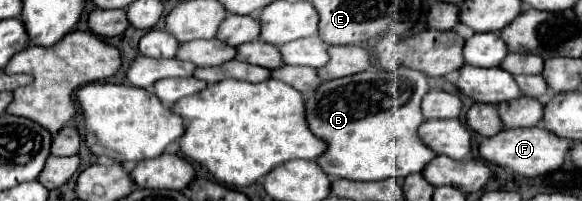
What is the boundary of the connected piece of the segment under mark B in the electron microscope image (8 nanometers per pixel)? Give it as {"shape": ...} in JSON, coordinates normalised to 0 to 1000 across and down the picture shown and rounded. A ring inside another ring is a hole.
{"shape":[[[632,343],[601,383],[557,403],[526,502],[526,592],[533,652],[564,711],[560,761],[546,781],[546,821],[567,881],[605,900],[656,900],[667,881],[694,891],[704,861],[722,861],[749,781],[749,761],[742,761],[742,741],[735,741],[718,682],[718,632],[732,602],[725,582],[722,512],[739,443],[735,383],[711,343],[701,343],[698,383],[660,343]]]}

